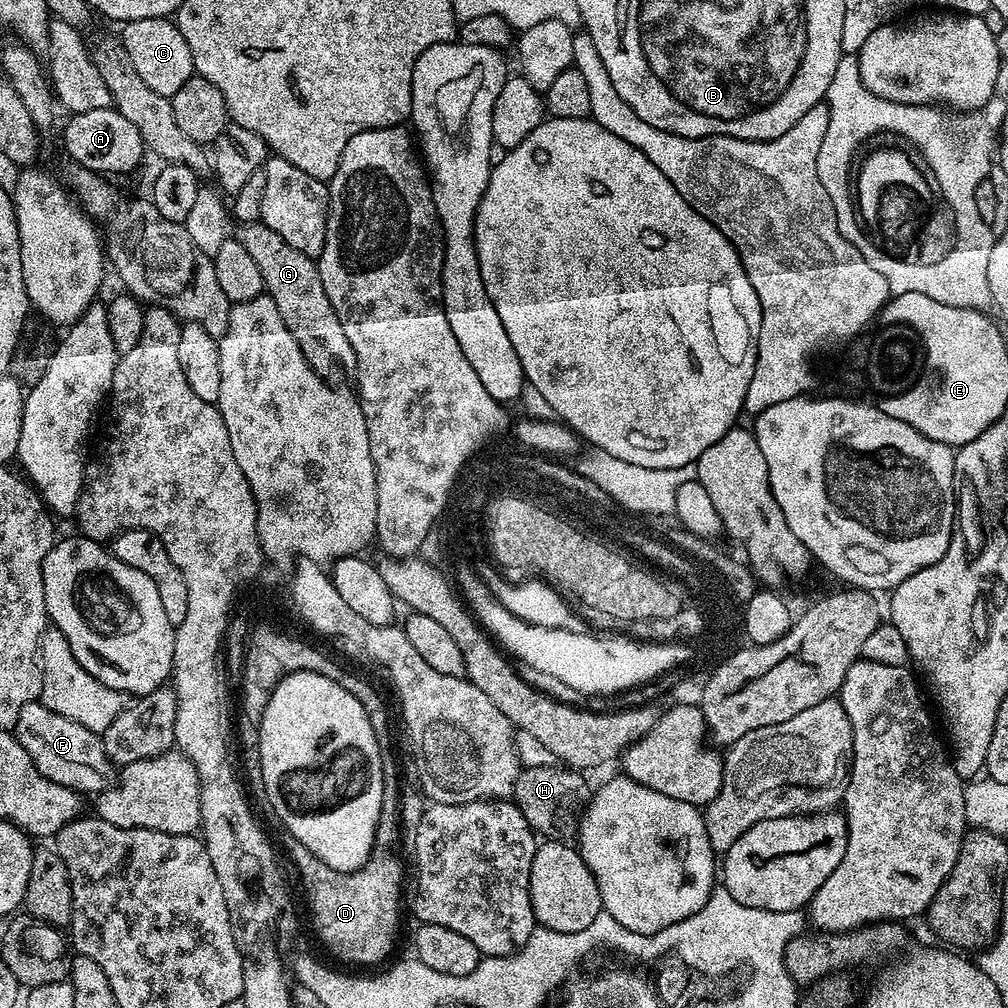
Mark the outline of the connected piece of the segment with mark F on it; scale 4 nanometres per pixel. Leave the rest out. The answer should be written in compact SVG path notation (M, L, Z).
M39 700L22 706L14 735L22 750L30 754L34 766L38 766L40 773L50 778L50 782L58 782L60 786L73 788L81 794L99 794L114 782L114 765L106 754L103 739L86 730L86 726L70 722L70 718L62 718L62 714L54 714L54 710Z

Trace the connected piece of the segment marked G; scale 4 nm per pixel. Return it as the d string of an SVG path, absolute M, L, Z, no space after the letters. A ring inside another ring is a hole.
M262 222L240 224L237 229L235 239L240 240L243 249L250 253L250 258L254 258L262 273L264 292L272 299L274 306L278 306L278 314L282 314L286 330L294 334L312 369L327 381L331 381L340 368L355 369L356 359L350 338L346 338L346 330L342 330L342 322L338 322L338 314L334 314L334 306L330 306L330 298L326 298L326 290L322 290L317 261L294 250L294 246L287 244Z

